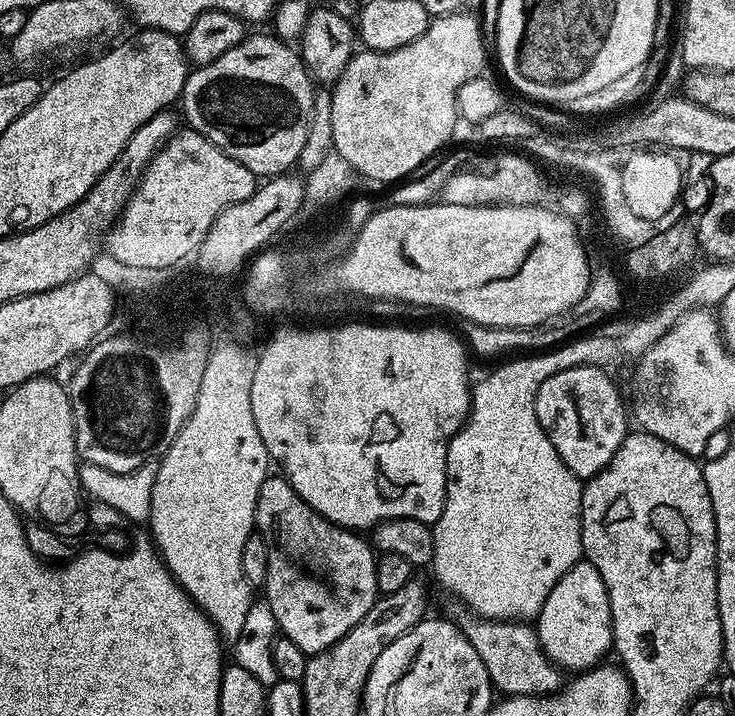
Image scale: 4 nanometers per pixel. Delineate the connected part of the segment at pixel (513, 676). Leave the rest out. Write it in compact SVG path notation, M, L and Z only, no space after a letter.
M464 614L458 620L470 646L478 650L486 674L490 674L493 689L504 696L547 696L562 687L561 669L544 653L540 639L531 623L518 620L485 620L483 616Z

